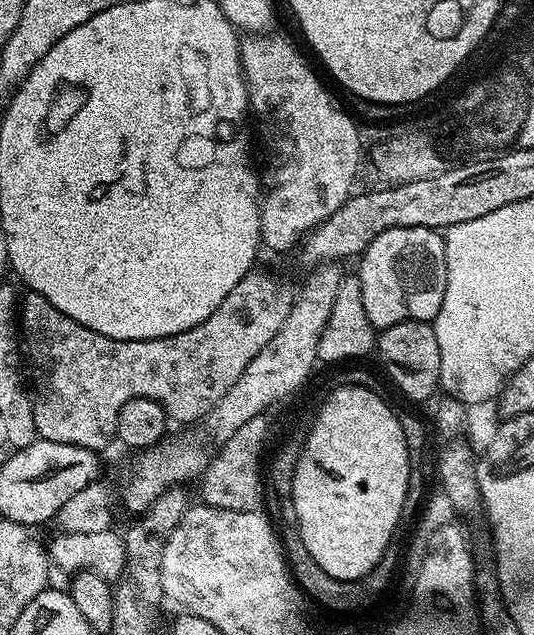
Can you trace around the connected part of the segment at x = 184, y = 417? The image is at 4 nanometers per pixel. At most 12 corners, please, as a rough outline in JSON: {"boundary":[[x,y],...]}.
{"boundary":[[254,268],[207,320],[130,342],[19,302],[37,438],[101,452],[119,408],[208,416],[295,290]]}

